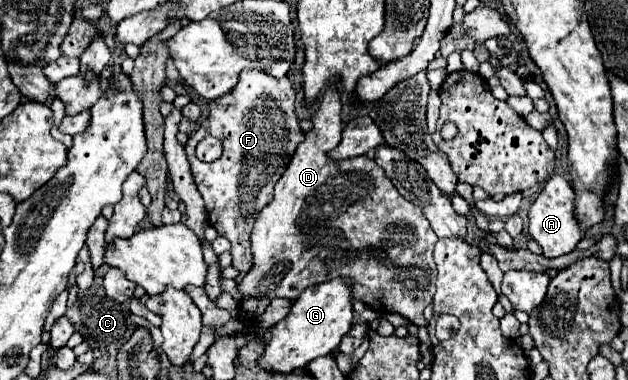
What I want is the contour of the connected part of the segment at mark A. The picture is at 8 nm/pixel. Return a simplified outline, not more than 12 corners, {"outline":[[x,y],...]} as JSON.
{"outline":[[553,174],[531,204],[529,234],[545,258],[575,250],[583,232],[571,184]]}

